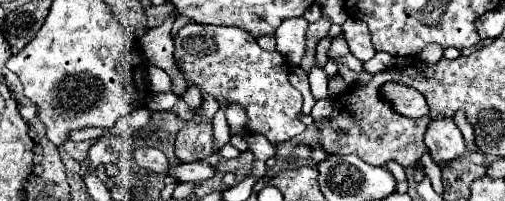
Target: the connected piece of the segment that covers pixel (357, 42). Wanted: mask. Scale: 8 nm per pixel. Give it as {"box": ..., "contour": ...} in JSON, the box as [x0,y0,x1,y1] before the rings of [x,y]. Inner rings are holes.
{"box":[342,18,376,60],"contour":[[[348,18],[344,22],[342,34],[348,42],[350,54],[356,56],[358,60],[370,60],[376,54],[372,42],[370,42],[370,30],[368,30],[366,22],[358,22],[356,18]]]}

